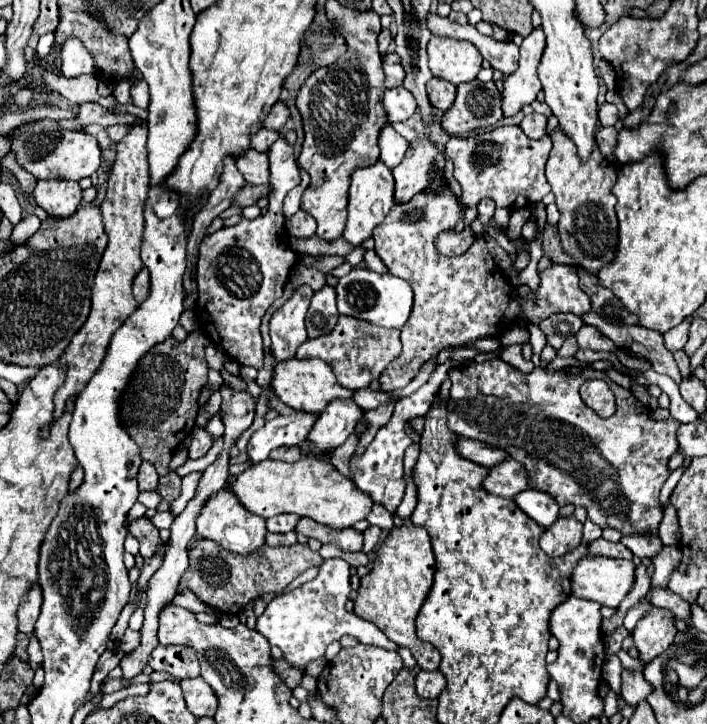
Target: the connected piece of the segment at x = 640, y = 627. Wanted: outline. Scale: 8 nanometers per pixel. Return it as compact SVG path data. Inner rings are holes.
M653 604L633 630L635 648L641 652L641 660L645 664L663 654L673 644L675 636L677 636L677 626L671 610Z

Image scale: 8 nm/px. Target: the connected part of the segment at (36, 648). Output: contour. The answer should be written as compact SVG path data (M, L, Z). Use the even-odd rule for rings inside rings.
M31 634L31 636L29 636L29 666L31 666L33 670L37 670L37 668L41 666L41 662L43 662L41 644L39 644L37 636L35 636L35 634Z

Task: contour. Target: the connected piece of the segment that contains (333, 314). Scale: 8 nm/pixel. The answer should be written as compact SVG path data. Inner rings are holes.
M325 284L321 290L317 290L311 298L311 306L305 318L307 336L317 338L323 334L329 334L337 324L339 312L337 312L337 300L335 300L335 288Z

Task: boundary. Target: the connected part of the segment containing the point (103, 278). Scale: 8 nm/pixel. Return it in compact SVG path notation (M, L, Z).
M139 120L137 124L129 124L127 136L117 144L117 156L115 164L111 168L109 180L107 180L107 194L101 202L101 216L105 224L105 234L109 236L109 244L103 252L95 284L93 284L93 304L91 314L83 328L73 336L71 344L67 346L67 352L63 354L61 364L67 366L67 380L55 394L55 418L59 418L65 410L65 400L71 394L79 394L87 380L95 374L99 364L103 362L107 344L117 328L123 326L123 322L135 312L139 304L135 304L135 298L131 294L133 278L143 268L141 260L141 242L143 242L143 208L145 200L151 188L151 176L149 176L149 162L147 162L147 122Z

